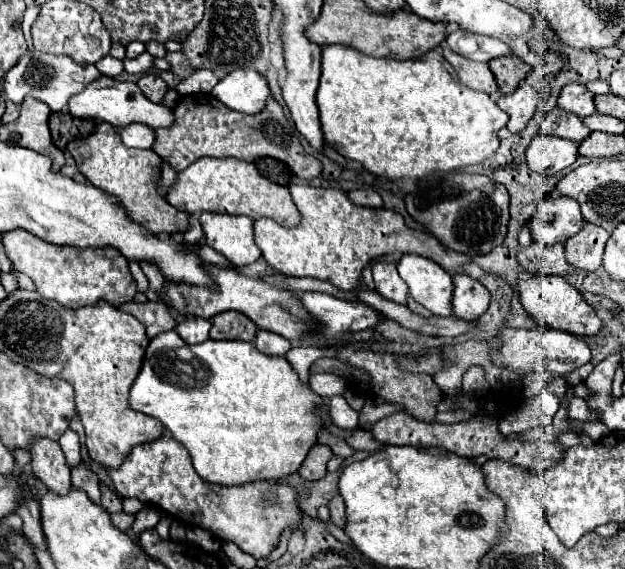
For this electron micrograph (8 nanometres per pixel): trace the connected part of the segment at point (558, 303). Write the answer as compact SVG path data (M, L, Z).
M519 275L519 295L521 295L521 303L523 303L525 311L529 315L533 315L535 321L545 325L545 327L567 331L567 333L577 335L577 337L593 337L603 327L603 321L597 317L593 307L563 277L557 277L557 275L551 275L551 277Z

